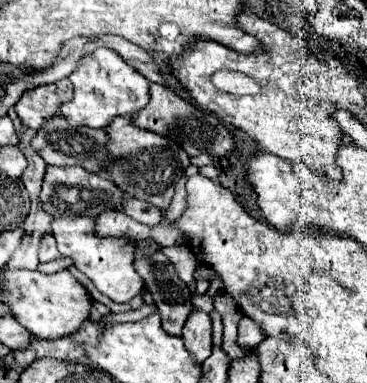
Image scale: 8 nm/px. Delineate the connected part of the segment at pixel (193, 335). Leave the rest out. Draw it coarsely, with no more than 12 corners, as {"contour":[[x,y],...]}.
{"contour":[[193,308],[183,342],[193,360],[211,354],[211,318]]}

